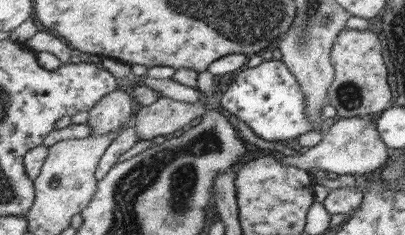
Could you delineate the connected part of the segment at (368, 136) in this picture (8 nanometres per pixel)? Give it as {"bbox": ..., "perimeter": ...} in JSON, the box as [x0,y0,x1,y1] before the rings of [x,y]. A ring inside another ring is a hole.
{"bbox":[278,115,387,174],"perimeter":[[[371,115],[351,117],[348,119],[336,118],[328,128],[322,130],[322,138],[315,146],[308,148],[300,155],[278,155],[278,161],[286,166],[294,166],[301,170],[320,168],[335,174],[371,173],[387,163],[387,147],[382,143],[377,132],[376,121]]]}

